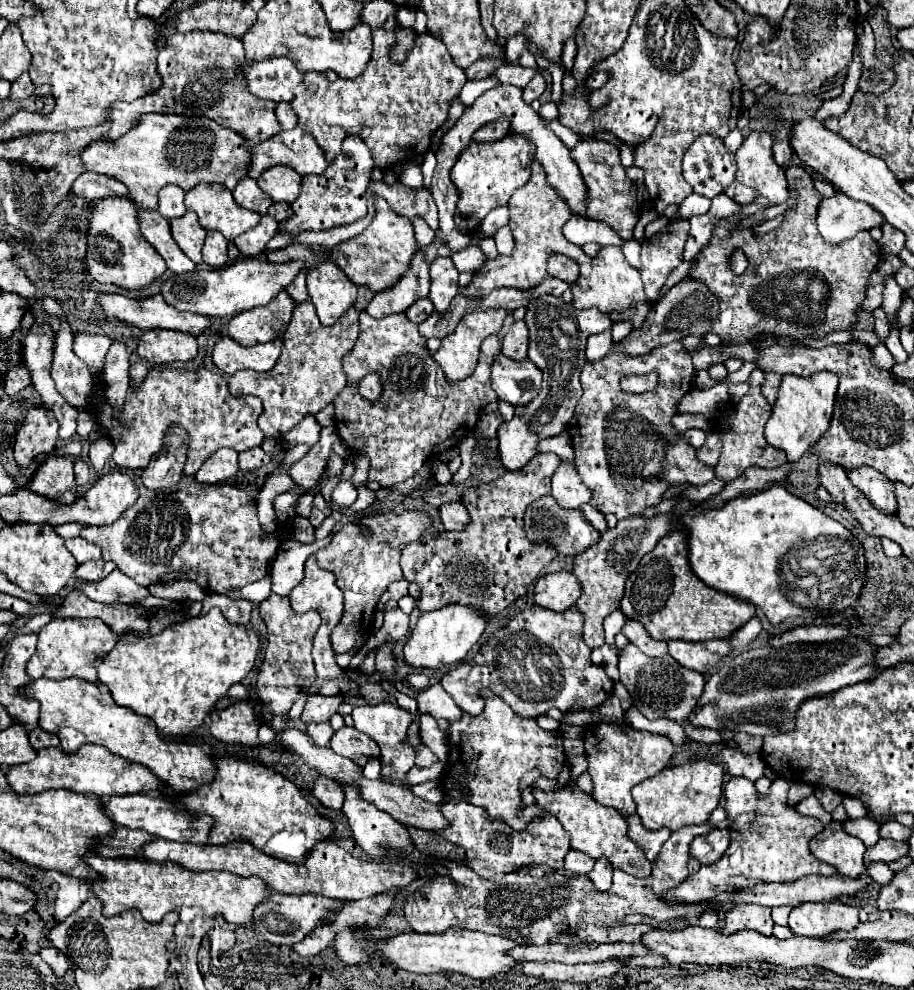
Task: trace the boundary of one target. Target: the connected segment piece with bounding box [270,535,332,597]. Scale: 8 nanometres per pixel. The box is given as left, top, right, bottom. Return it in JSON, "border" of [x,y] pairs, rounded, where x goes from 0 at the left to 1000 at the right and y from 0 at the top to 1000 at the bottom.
{"border":[[[363,540],[352,544],[350,548],[330,551],[324,544],[311,546],[302,559],[302,565],[298,569],[295,581],[298,581],[298,597],[313,603],[317,597],[330,587],[333,583],[333,567],[337,561],[346,559],[348,555],[357,553],[363,546]]]}

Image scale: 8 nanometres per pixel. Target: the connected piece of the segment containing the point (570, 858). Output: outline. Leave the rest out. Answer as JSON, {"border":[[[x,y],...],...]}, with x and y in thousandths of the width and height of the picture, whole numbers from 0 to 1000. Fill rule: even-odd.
{"border":[[[624,860],[617,868],[617,878],[626,880],[626,882],[641,884],[643,880],[648,880],[648,876],[650,876],[650,868],[646,868],[643,864],[639,864],[635,860]]]}

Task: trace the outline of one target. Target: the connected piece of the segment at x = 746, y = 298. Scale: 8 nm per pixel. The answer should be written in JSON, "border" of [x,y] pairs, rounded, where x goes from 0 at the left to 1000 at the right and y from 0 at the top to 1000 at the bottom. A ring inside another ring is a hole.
{"border":[[[864,167],[858,171],[862,189],[867,195],[871,195],[873,203],[871,207],[860,215],[858,223],[840,233],[838,237],[827,237],[823,229],[810,231],[810,223],[818,221],[827,215],[832,215],[832,197],[818,205],[810,207],[810,213],[801,217],[801,221],[792,221],[783,227],[783,233],[779,235],[779,241],[768,249],[761,258],[759,270],[753,274],[753,280],[759,284],[770,286],[788,306],[788,316],[783,324],[777,330],[777,336],[788,338],[790,348],[812,348],[829,342],[832,338],[864,338],[869,342],[882,342],[882,340],[893,340],[899,342],[910,334],[930,334],[937,326],[937,314],[947,298],[947,286],[952,276],[956,274],[958,266],[963,264],[963,252],[958,243],[952,239],[950,233],[943,233],[941,237],[910,247],[899,241],[893,229],[893,213],[897,209],[899,197],[891,191],[888,179],[882,175],[880,169],[875,167]],[[803,254],[812,254],[818,262],[818,274],[812,278],[803,278],[801,272],[796,270],[796,262],[801,260]]]}

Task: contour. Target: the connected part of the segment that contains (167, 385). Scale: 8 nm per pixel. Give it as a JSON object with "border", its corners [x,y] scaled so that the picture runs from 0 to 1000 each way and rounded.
{"border":[[[168,369],[155,387],[142,385],[133,413],[118,409],[114,391],[116,389],[109,385],[105,401],[98,401],[92,413],[103,419],[112,433],[116,433],[118,443],[125,447],[123,464],[136,474],[158,474],[177,454],[184,429],[199,429],[208,439],[204,480],[212,480],[217,472],[243,452],[254,452],[263,458],[282,452],[289,445],[280,427],[287,417],[284,403],[278,399],[254,401],[247,383],[228,373],[190,373],[184,369]]]}

